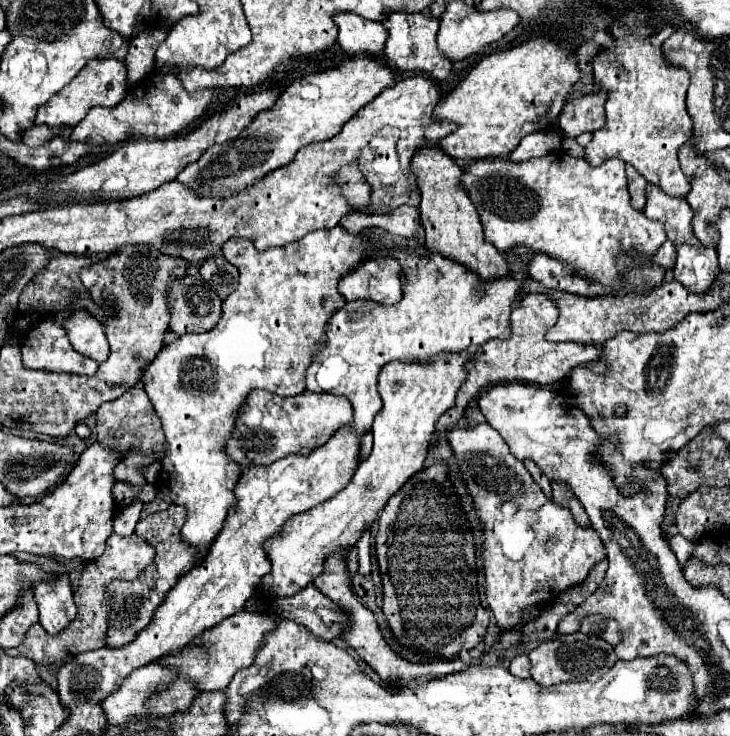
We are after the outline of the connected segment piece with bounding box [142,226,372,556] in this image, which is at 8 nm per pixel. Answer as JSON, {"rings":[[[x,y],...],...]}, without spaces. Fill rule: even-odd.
{"rings":[[[342,226],[316,230],[298,242],[284,248],[256,250],[250,240],[230,238],[222,246],[224,258],[240,270],[238,288],[224,300],[222,318],[214,330],[206,334],[184,334],[172,344],[166,344],[158,356],[144,368],[142,384],[162,420],[168,440],[168,456],[162,460],[162,472],[154,482],[156,490],[168,494],[174,504],[186,506],[188,520],[182,526],[182,536],[204,556],[220,534],[230,506],[234,506],[234,488],[240,478],[240,468],[226,456],[224,444],[232,434],[236,414],[250,390],[262,388],[282,396],[302,394],[306,390],[306,368],[312,362],[318,346],[326,342],[324,326],[346,300],[336,290],[338,280],[366,260],[372,244],[362,236],[348,234]]]}

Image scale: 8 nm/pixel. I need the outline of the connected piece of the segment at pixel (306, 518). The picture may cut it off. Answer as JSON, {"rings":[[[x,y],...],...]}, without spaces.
{"rings":[[[470,350],[466,352],[458,352],[458,354],[440,354],[434,356],[432,360],[424,360],[424,362],[400,362],[394,360],[390,364],[386,364],[378,376],[378,392],[382,398],[382,410],[376,414],[372,432],[374,432],[374,448],[372,454],[360,462],[360,466],[356,468],[348,488],[340,490],[336,496],[332,496],[332,500],[328,500],[328,504],[320,504],[316,508],[312,508],[312,512],[304,512],[300,516],[290,516],[288,524],[284,524],[284,532],[280,532],[278,536],[272,536],[264,542],[264,550],[268,554],[268,560],[272,564],[270,574],[266,574],[260,582],[260,588],[264,592],[272,592],[274,596],[292,596],[296,592],[300,592],[308,582],[312,582],[316,576],[322,574],[322,566],[326,562],[326,558],[338,550],[350,550],[356,546],[356,542],[362,538],[362,534],[366,530],[372,528],[372,524],[378,520],[378,512],[388,504],[388,500],[406,484],[406,480],[410,476],[414,476],[416,472],[422,470],[430,440],[432,440],[432,432],[436,430],[436,422],[438,418],[452,408],[454,404],[454,396],[460,388],[460,384],[464,382],[466,370],[464,366],[474,358],[474,354]]]}

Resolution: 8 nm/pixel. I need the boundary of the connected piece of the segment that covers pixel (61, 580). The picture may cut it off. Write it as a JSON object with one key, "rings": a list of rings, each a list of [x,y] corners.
{"rings":[[[56,572],[56,578],[48,582],[36,582],[32,590],[40,610],[40,624],[50,634],[64,630],[76,618],[76,604],[72,600],[68,574]]]}

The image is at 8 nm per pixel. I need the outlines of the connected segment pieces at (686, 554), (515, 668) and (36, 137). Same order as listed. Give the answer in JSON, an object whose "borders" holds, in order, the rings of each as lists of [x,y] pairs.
{"borders":[[[[680,534],[672,536],[668,542],[670,542],[670,548],[674,548],[674,554],[678,556],[680,566],[686,564],[686,560],[692,556],[692,552],[694,552],[694,548],[696,548],[696,544],[698,544],[698,542],[690,542],[690,540],[686,540],[686,538],[680,536]]],[[[516,656],[510,664],[510,672],[514,676],[520,676],[520,678],[528,678],[530,676],[530,660],[528,656]]],[[[32,126],[22,134],[22,142],[26,146],[40,146],[44,142],[48,142],[54,136],[60,136],[60,128],[52,128],[52,126]]]]}

